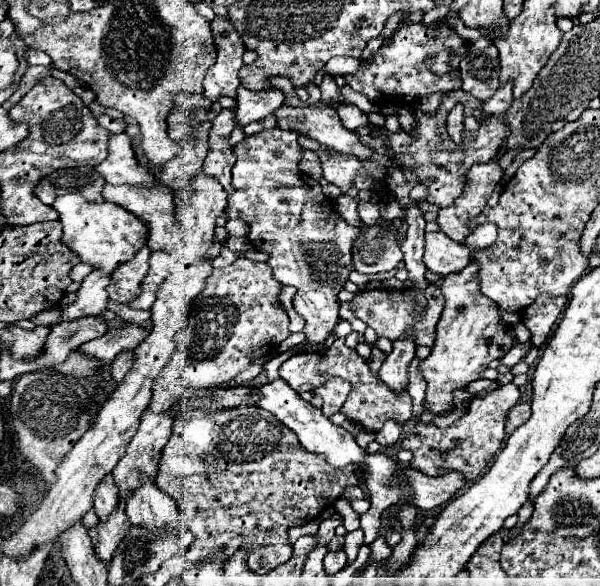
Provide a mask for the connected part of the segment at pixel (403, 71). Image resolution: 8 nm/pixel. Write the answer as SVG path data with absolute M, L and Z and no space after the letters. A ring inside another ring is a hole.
M409 22L401 26L387 44L383 44L373 56L367 66L359 66L355 74L345 74L343 78L353 90L359 90L365 94L371 102L403 102L403 104L413 104L419 98L425 98L433 92L449 92L461 88L461 78L459 78L459 62L467 56L469 44L455 32L449 30L449 34L437 34L437 36L427 36L429 26L423 22ZM445 38L449 38L449 50L453 58L449 60L449 74L435 74L433 70L427 68L427 60L443 50Z

